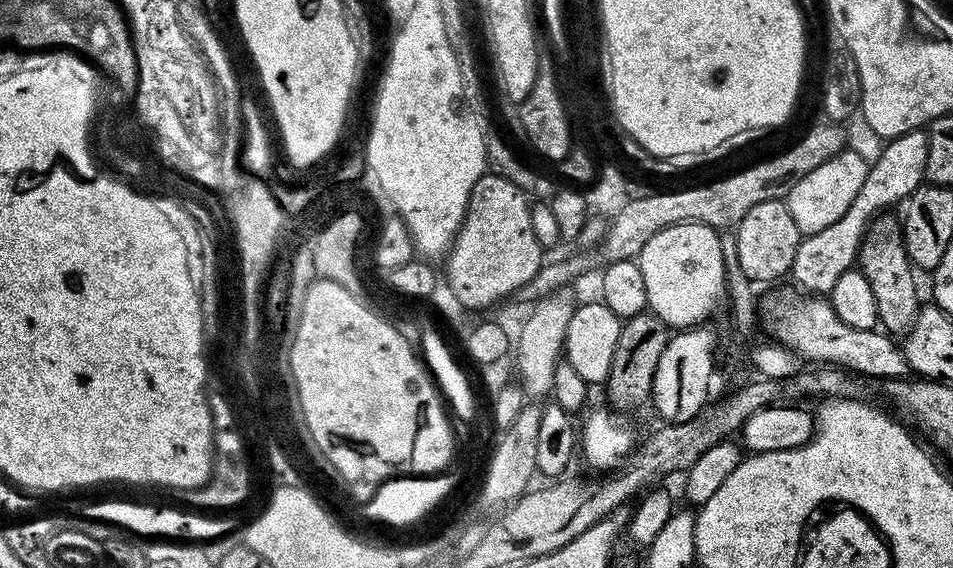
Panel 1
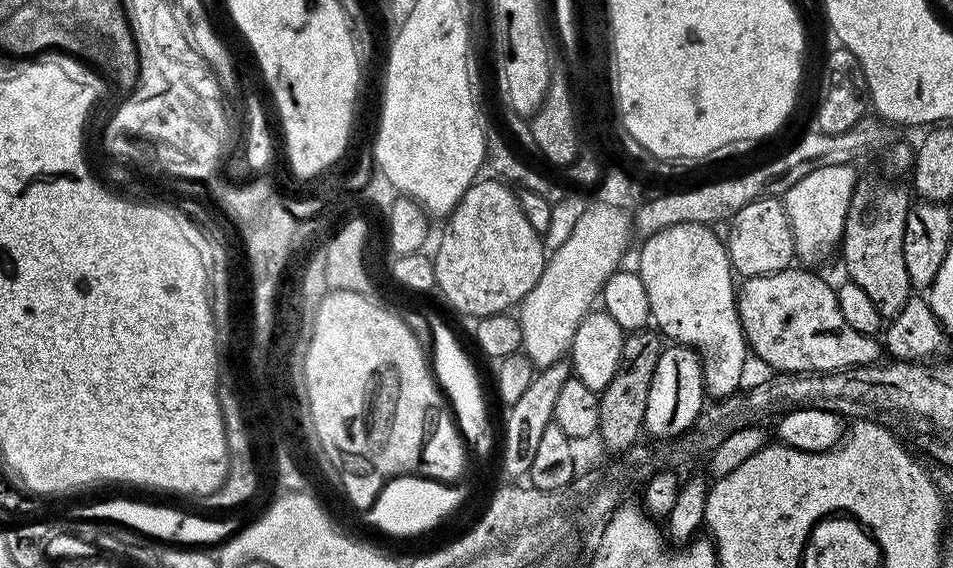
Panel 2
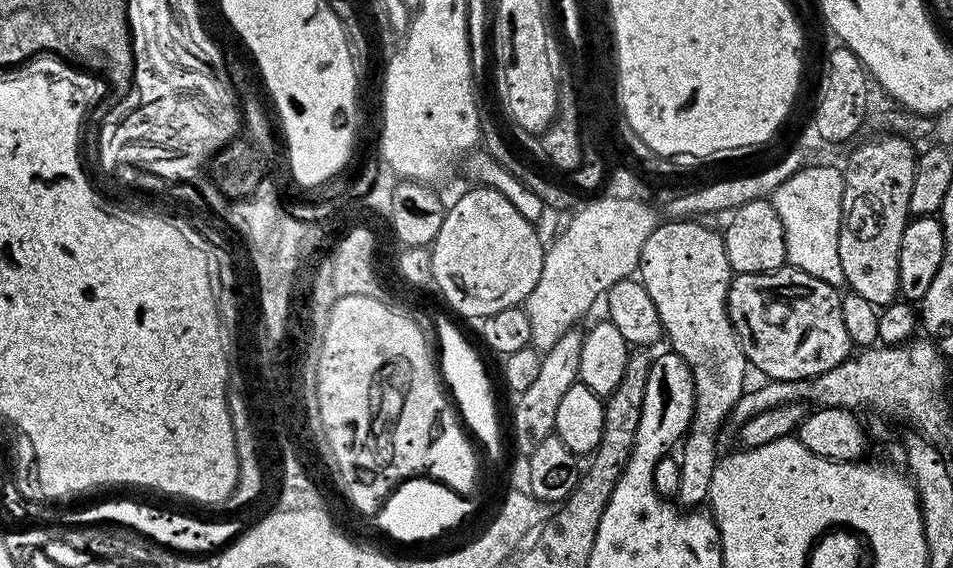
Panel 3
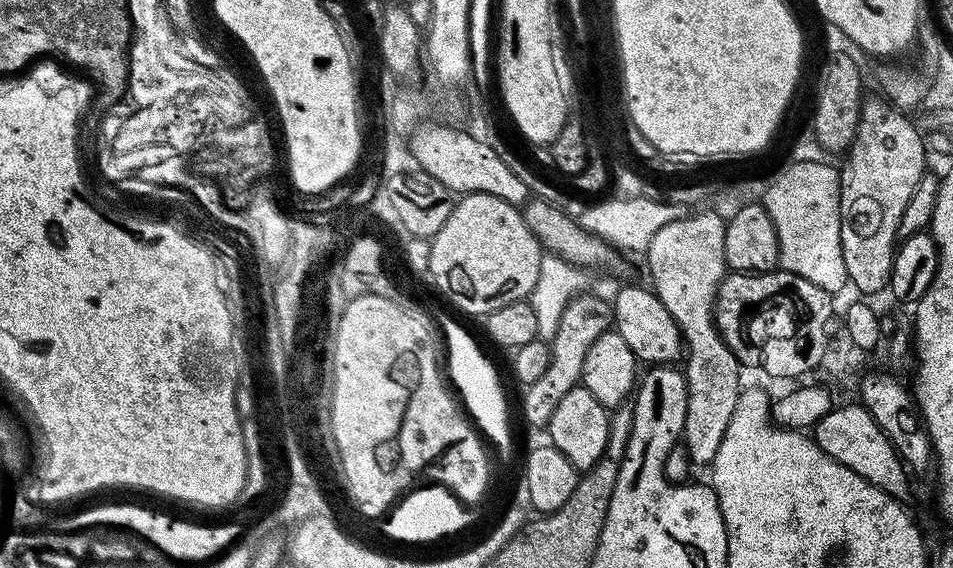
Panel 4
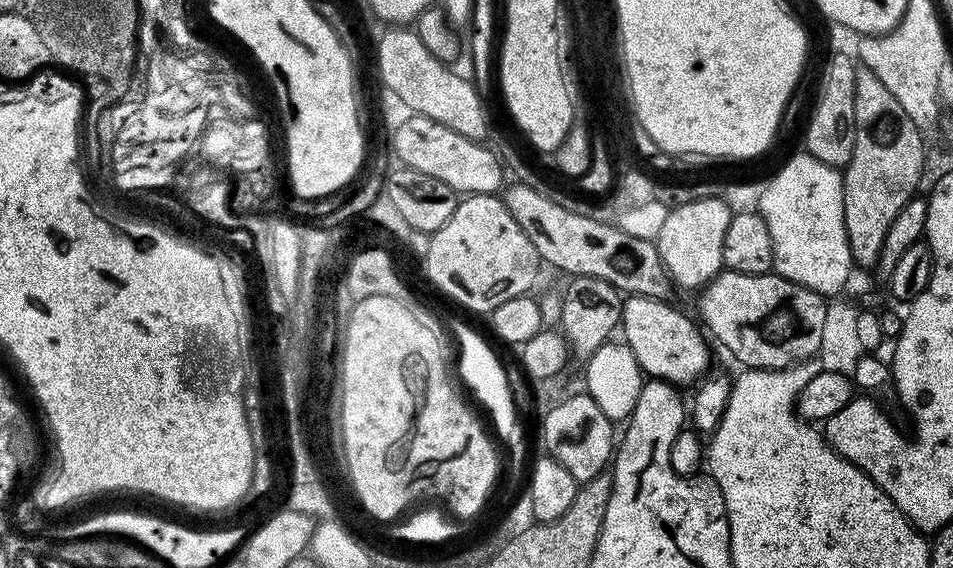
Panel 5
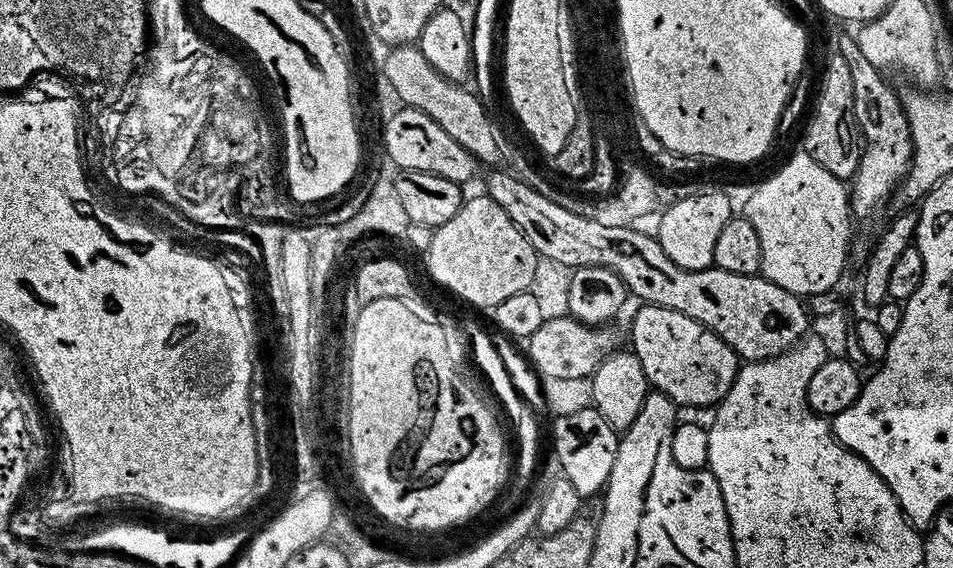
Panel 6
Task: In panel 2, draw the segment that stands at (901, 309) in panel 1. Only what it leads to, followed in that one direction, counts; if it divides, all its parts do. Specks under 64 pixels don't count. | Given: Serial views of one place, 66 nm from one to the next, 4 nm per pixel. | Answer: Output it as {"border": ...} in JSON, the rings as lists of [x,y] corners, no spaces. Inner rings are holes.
{"border":[[[864,178],[859,179],[840,239],[847,279],[862,287],[874,306],[878,306],[881,317],[886,320],[892,319],[901,311],[913,291],[902,251],[906,214],[912,205],[911,197],[909,199],[908,196],[910,194],[906,188],[904,190],[886,184],[871,184]]]}

